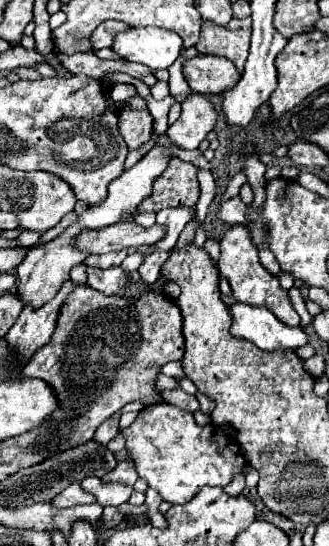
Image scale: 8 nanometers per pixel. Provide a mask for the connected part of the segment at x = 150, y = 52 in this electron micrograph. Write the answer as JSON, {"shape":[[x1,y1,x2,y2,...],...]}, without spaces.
{"shape":[[129,27,113,39,111,51,125,61,135,61,151,69,167,69,181,53,181,37,157,27]]}

